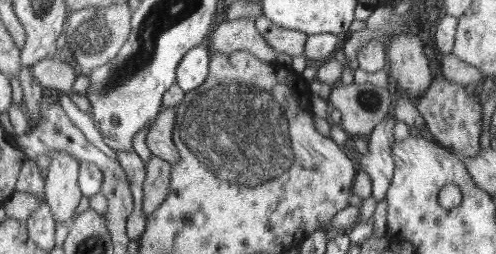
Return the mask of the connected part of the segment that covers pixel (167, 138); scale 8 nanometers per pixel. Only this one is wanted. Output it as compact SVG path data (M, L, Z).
M177 107L163 108L146 134L146 144L151 153L172 164L181 162L181 154L173 142L176 120Z

